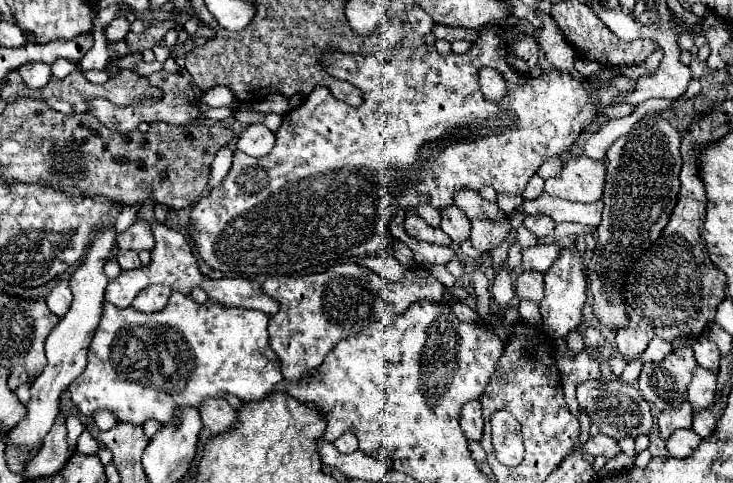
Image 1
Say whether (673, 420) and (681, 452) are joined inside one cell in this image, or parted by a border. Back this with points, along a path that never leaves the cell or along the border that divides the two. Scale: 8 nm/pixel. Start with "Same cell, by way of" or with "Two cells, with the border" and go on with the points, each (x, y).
Two cells, with the border (666, 442), (673, 435), (673, 432), (691, 428)

